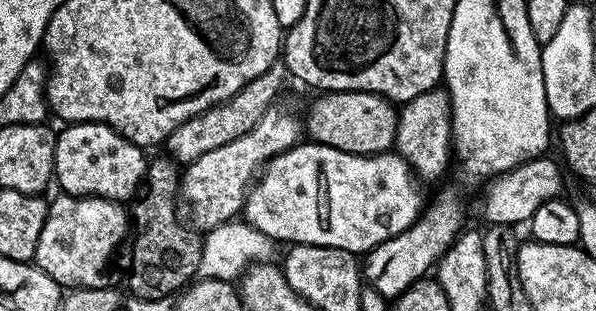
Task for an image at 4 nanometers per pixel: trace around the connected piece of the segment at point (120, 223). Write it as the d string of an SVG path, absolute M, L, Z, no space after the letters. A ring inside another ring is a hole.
M58 194L54 201L49 201L33 263L66 290L107 287L106 263L118 243L128 236L128 212L122 208L125 207L119 201L99 196Z

